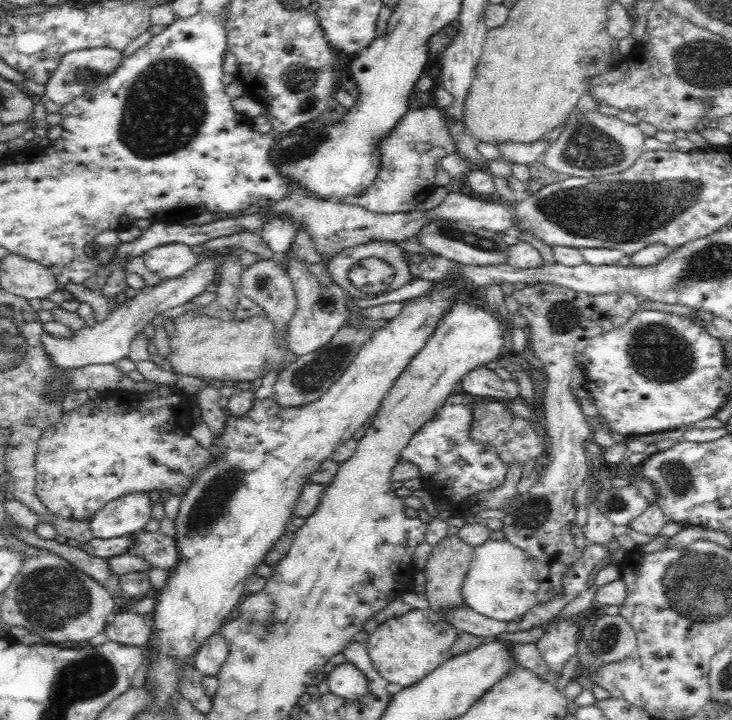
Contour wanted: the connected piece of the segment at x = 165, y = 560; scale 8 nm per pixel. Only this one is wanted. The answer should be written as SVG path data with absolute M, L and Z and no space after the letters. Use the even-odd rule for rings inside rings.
M141 530L129 533L129 538L135 541L127 547L126 554L138 556L146 560L151 567L158 567L164 571L176 567L180 554L172 537L162 531Z

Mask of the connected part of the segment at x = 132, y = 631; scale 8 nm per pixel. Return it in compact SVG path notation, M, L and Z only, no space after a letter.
M132 610L113 614L106 625L103 631L109 642L145 648L151 636L145 618Z

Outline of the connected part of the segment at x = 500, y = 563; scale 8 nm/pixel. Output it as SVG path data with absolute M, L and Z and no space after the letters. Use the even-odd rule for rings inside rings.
M486 540L481 546L474 547L473 558L469 564L468 573L460 588L462 601L474 612L497 621L510 622L515 618L523 617L533 606L539 604L538 592L540 575L538 575L538 561L528 555L528 552L504 540Z

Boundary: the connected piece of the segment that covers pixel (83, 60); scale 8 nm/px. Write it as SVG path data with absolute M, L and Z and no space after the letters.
M99 47L64 54L59 60L57 70L44 84L46 86L44 96L59 106L64 106L68 102L92 92L98 84L106 82L106 78L112 76L114 70L118 69L120 62L122 62L122 53L112 48Z

